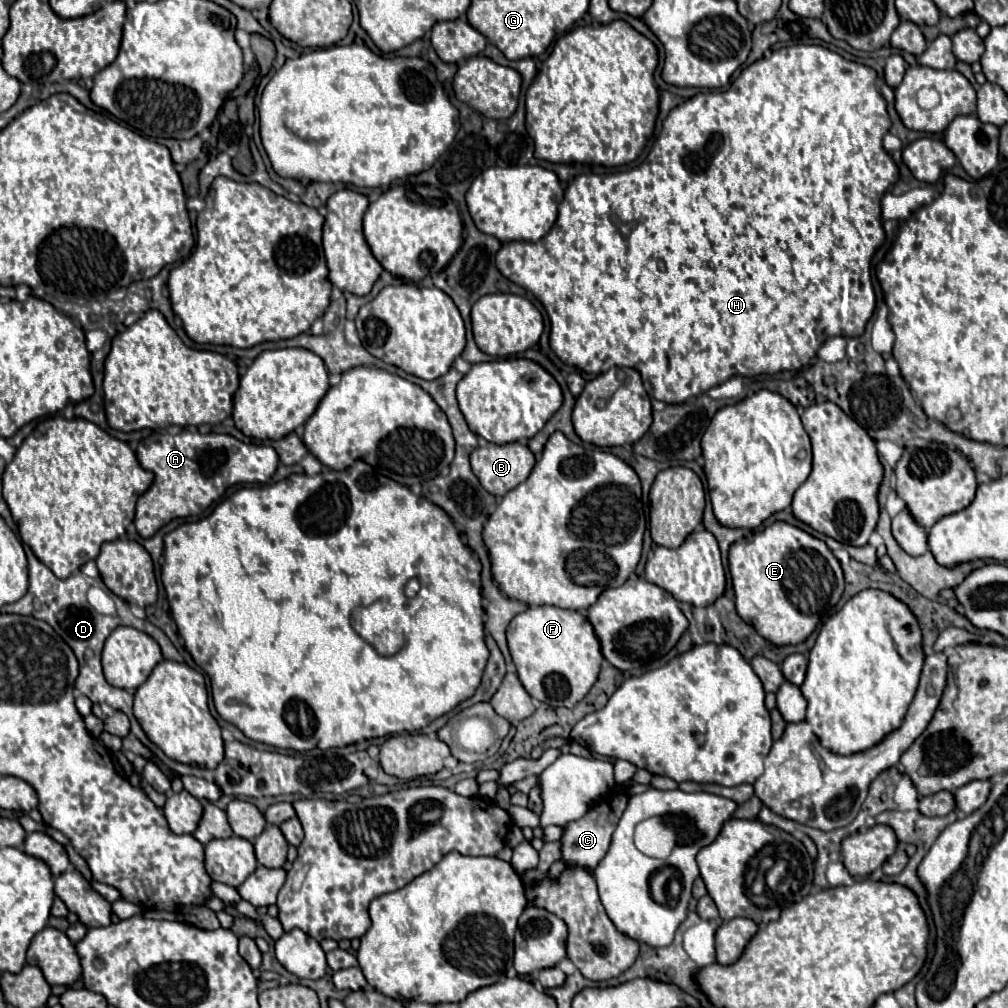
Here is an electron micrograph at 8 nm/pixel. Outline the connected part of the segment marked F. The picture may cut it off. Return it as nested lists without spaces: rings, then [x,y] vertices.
[[[556,606],[528,608],[512,618],[510,626],[506,628],[506,636],[522,686],[532,698],[548,706],[572,708],[598,680],[602,664],[600,642],[588,618],[576,610]]]

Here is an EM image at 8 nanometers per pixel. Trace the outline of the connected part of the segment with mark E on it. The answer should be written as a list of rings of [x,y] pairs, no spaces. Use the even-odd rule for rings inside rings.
[[[774,522],[762,532],[756,532],[732,544],[732,548],[728,550],[728,566],[730,566],[732,586],[736,592],[738,616],[746,624],[750,624],[762,638],[766,638],[770,644],[776,646],[804,642],[822,620],[822,610],[826,600],[830,598],[830,608],[832,608],[838,602],[838,594],[842,592],[844,574],[840,562],[834,558],[830,548],[820,538],[814,538],[812,534],[786,522]]]

